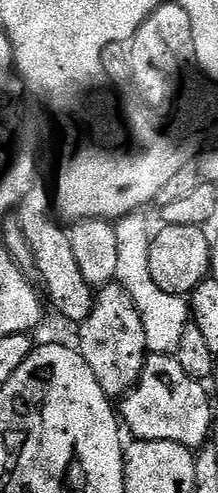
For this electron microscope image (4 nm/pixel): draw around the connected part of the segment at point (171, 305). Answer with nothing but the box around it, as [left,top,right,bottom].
[114,211,192,354]

